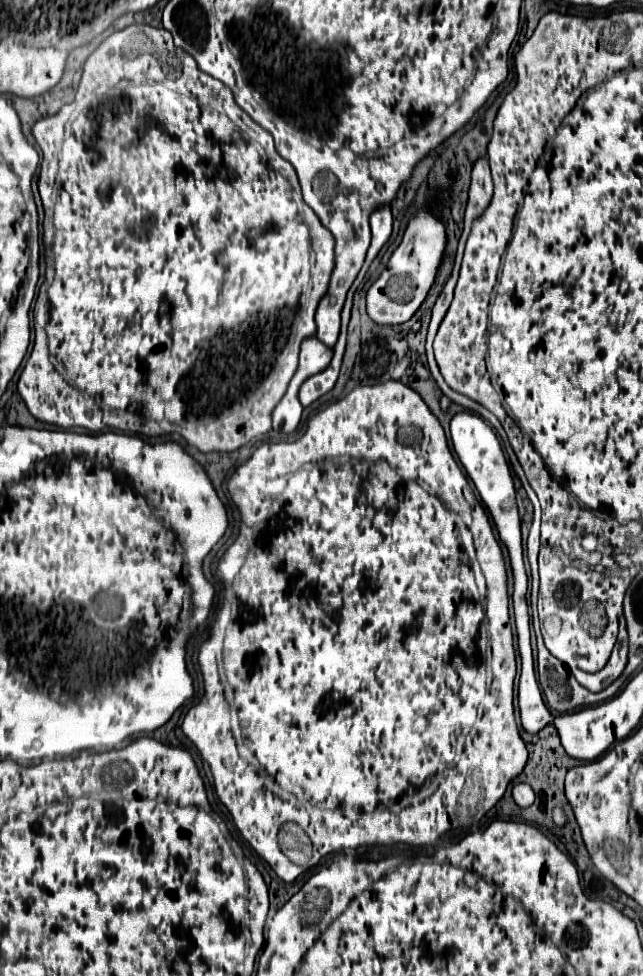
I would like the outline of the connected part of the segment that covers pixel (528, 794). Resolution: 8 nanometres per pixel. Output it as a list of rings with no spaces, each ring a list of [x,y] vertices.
[[[516,784],[514,790],[512,790],[512,796],[514,796],[514,802],[520,808],[528,808],[534,802],[534,792],[532,792],[532,788],[528,784]]]

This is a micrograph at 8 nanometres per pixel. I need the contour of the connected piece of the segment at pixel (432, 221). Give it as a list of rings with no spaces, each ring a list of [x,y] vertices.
[[[428,206],[418,208],[418,212],[410,218],[404,230],[402,242],[392,252],[386,270],[366,294],[368,316],[376,324],[404,324],[416,314],[436,280],[436,272],[444,258],[446,242],[446,224],[442,222],[442,218],[434,214]]]

